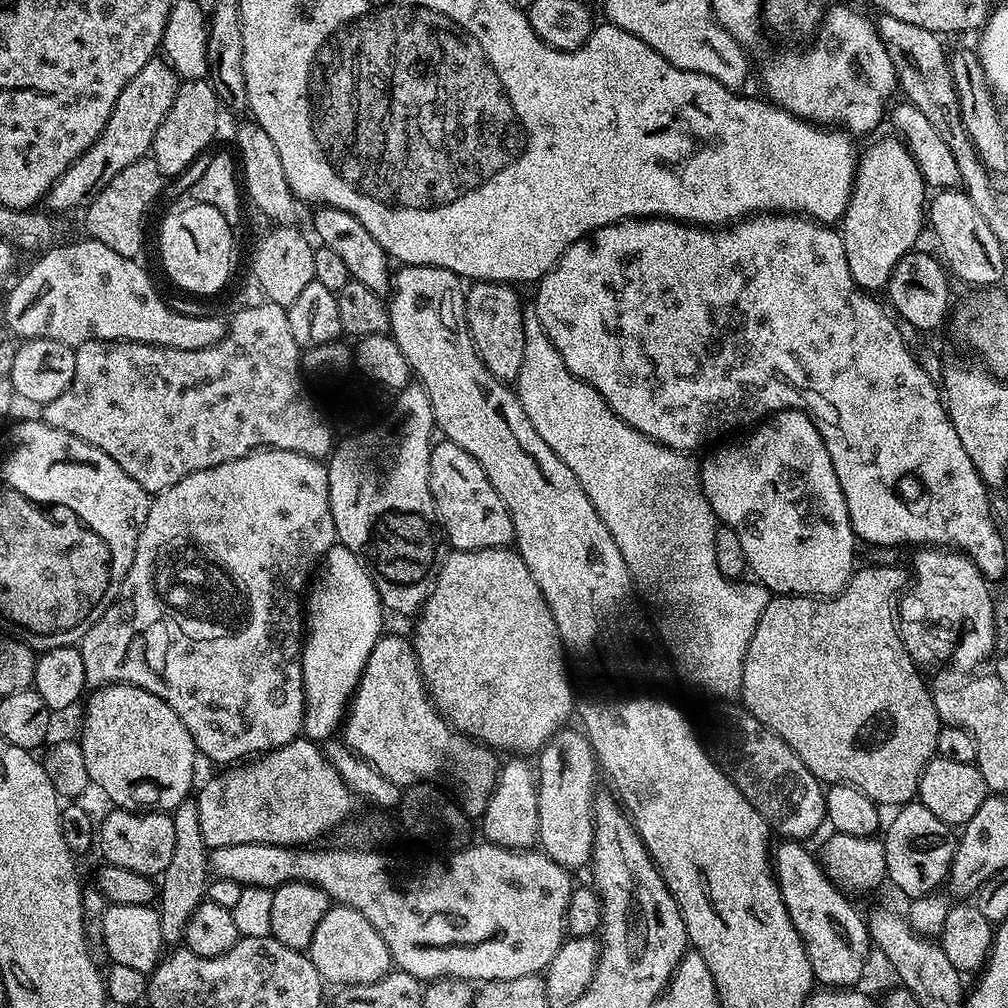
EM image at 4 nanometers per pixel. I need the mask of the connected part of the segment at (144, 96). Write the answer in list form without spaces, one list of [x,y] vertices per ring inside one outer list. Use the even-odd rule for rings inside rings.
[[[154,58],[150,62],[146,62],[146,66],[142,66],[142,70],[138,70],[138,74],[134,78],[130,78],[130,82],[126,82],[126,86],[122,86],[122,94],[118,94],[118,102],[114,102],[114,110],[102,130],[102,134],[98,134],[98,138],[91,146],[64,171],[56,185],[48,191],[47,211],[52,214],[61,214],[60,212],[72,212],[75,208],[77,210],[87,208],[89,202],[96,197],[96,193],[110,182],[110,178],[114,178],[119,172],[126,170],[126,166],[130,166],[130,162],[145,159],[151,153],[154,134],[158,134],[158,126],[162,126],[162,118],[166,118],[166,114],[170,114],[170,106],[174,106],[174,98],[181,83],[181,77],[177,76],[167,59]]]

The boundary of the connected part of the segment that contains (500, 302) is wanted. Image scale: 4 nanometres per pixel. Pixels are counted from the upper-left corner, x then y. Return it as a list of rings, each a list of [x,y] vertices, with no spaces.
[[[478,280],[467,285],[464,294],[466,318],[476,353],[482,358],[486,370],[494,378],[505,382],[515,382],[518,370],[522,370],[522,350],[526,350],[524,337],[524,310],[520,296],[511,284],[501,284],[498,280]]]

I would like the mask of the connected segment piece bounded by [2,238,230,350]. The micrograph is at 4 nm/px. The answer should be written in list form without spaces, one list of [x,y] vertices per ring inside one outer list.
[[[83,239],[77,244],[61,243],[37,255],[24,277],[22,272],[9,287],[2,324],[21,341],[46,338],[79,346],[91,340],[129,340],[131,344],[153,344],[159,348],[202,350],[228,335],[227,319],[187,316],[171,308],[156,293],[147,270],[136,264],[140,262],[114,254],[102,242]]]

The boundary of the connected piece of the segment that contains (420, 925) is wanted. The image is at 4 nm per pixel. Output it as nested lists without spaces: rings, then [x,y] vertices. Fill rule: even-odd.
[[[246,842],[238,846],[218,846],[211,849],[210,872],[213,877],[232,878],[245,888],[262,886],[275,890],[290,882],[306,882],[310,886],[318,886],[327,894],[329,901],[358,910],[358,914],[362,914],[362,918],[366,918],[366,922],[370,922],[370,926],[374,926],[374,930],[382,934],[392,955],[393,965],[399,971],[414,974],[421,982],[430,982],[430,974],[426,974],[426,958],[422,958],[422,948],[430,942],[434,942],[436,948],[436,942],[444,942],[444,938],[440,936],[454,930],[454,924],[454,938],[458,938],[458,946],[478,946],[480,942],[484,942],[484,938],[494,938],[492,974],[484,974],[484,982],[513,980],[524,975],[543,973],[566,939],[564,919],[574,887],[573,873],[558,866],[558,862],[539,850],[517,850],[487,842],[479,843],[472,844],[469,848],[457,847],[449,851],[452,852],[449,856],[420,856],[417,860],[411,860],[408,856],[391,856],[388,852],[380,852],[384,850],[369,850],[367,847],[316,848],[320,846]],[[426,924],[428,928],[438,928],[438,938],[424,938]],[[498,924],[500,936],[494,934],[498,930]]]

